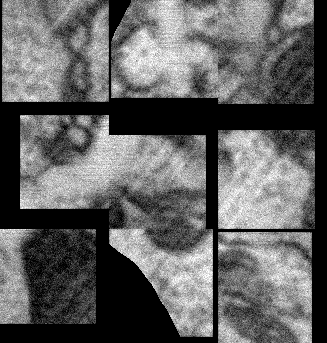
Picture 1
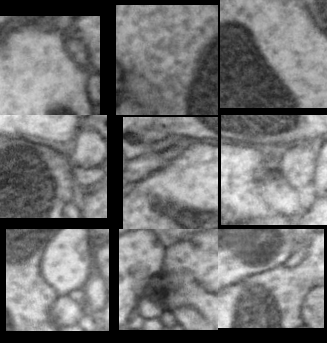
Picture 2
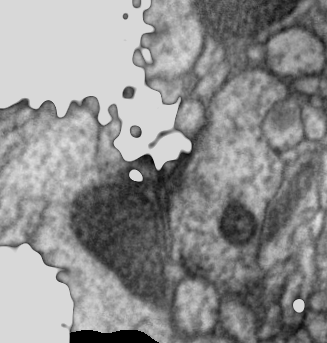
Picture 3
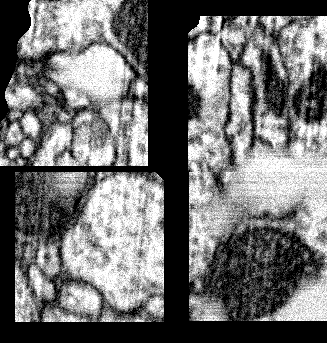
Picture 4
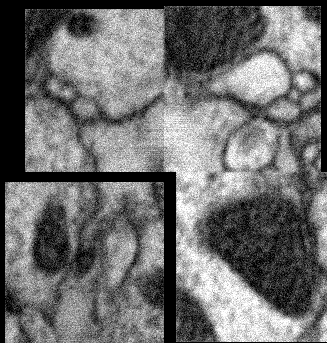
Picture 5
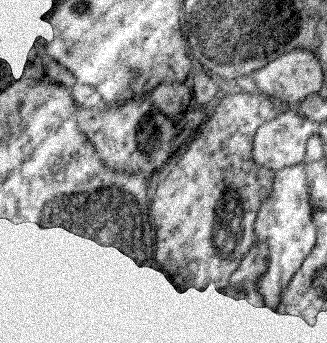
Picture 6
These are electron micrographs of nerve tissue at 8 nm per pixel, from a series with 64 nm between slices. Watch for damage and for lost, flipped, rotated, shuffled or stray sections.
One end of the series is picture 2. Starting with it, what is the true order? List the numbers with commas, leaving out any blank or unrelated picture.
2, 1, 6, 5, 4, 3

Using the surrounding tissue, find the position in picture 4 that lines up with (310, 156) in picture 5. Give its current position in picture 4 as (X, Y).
(31, 133)

